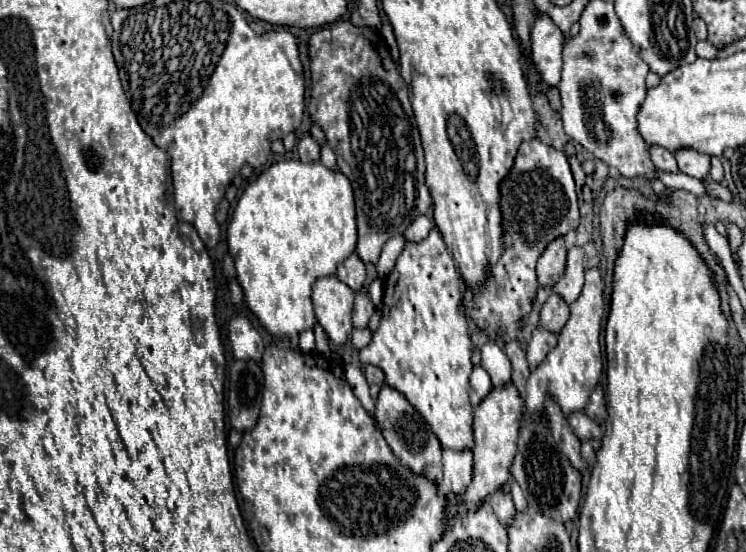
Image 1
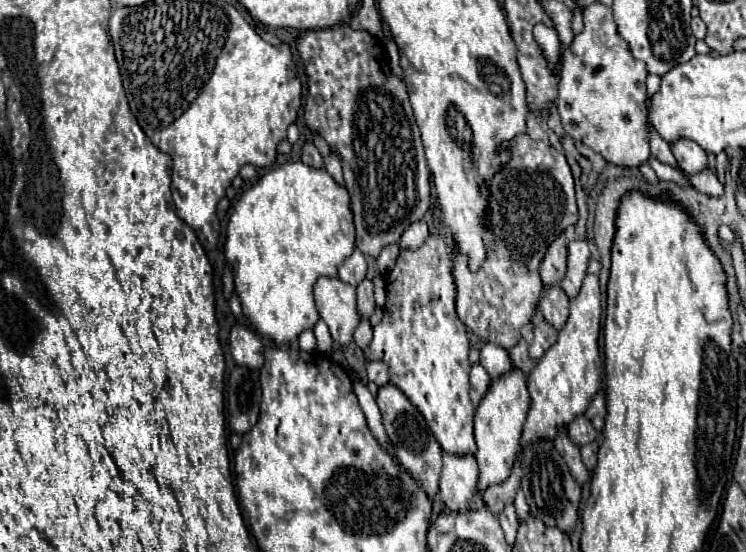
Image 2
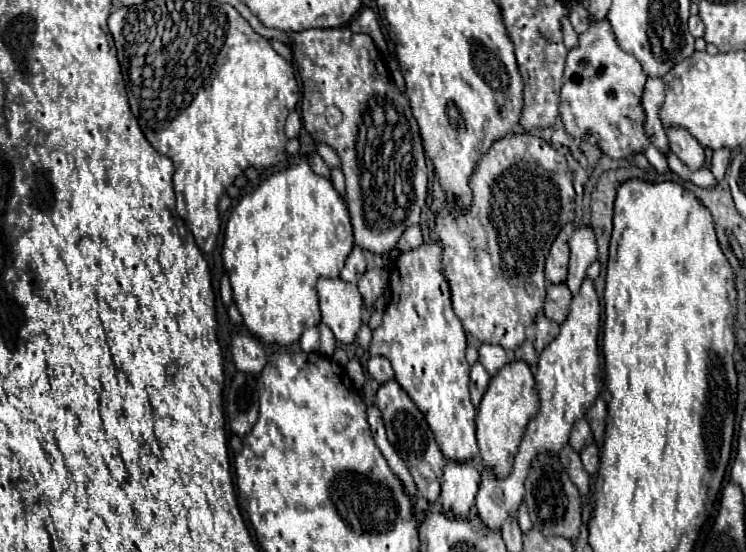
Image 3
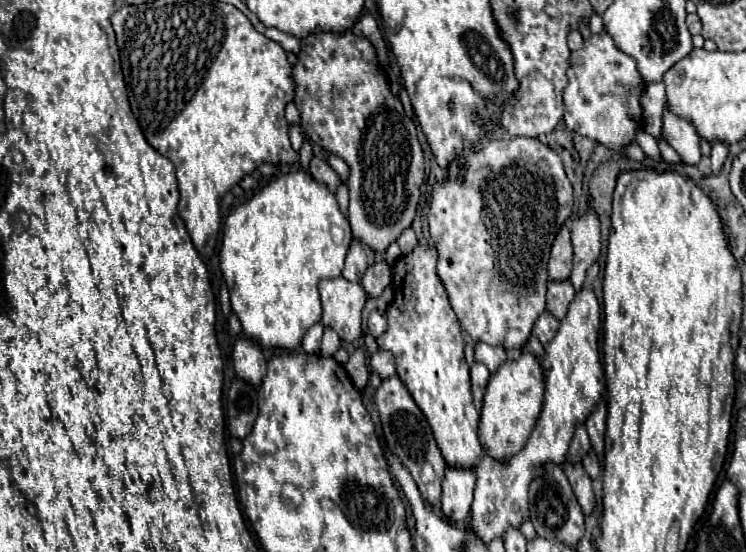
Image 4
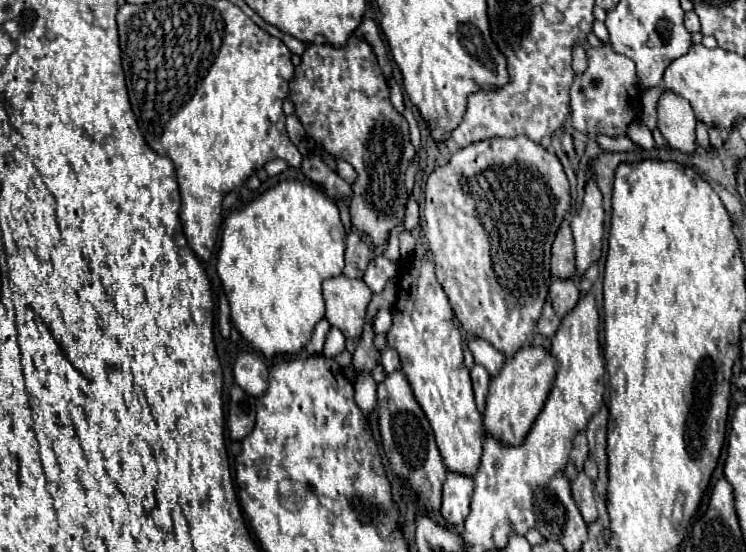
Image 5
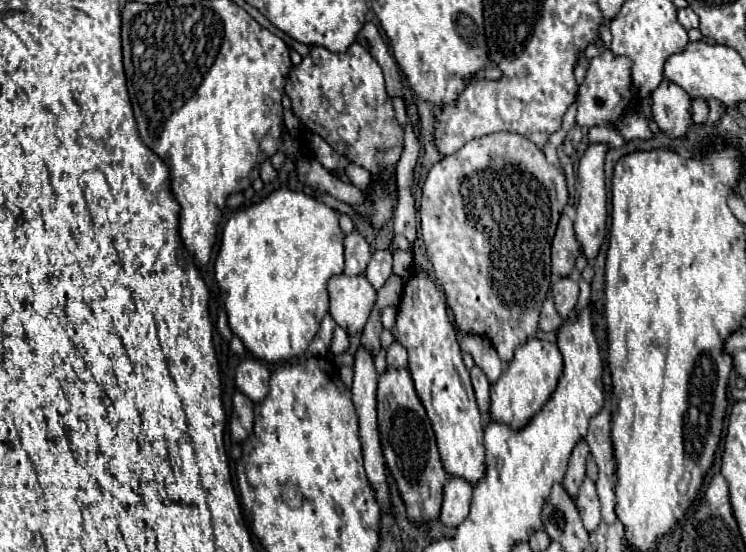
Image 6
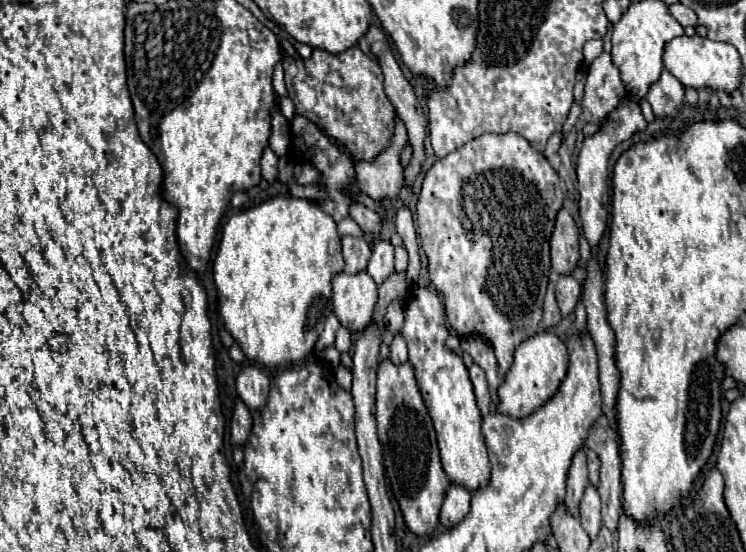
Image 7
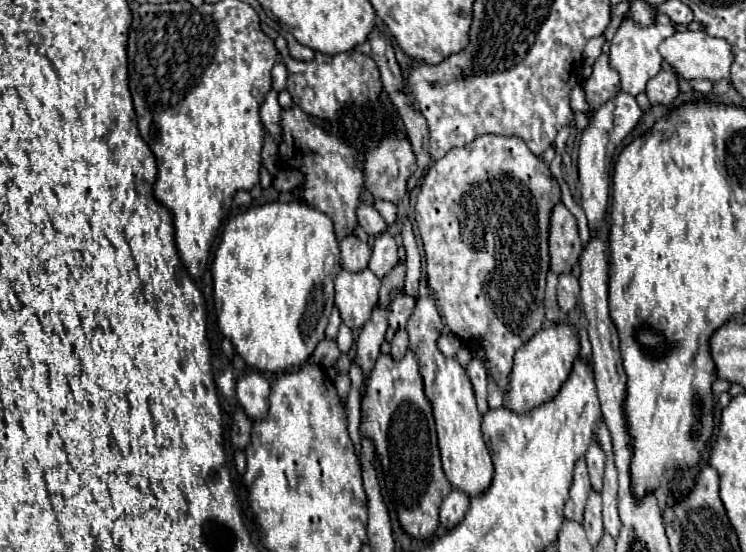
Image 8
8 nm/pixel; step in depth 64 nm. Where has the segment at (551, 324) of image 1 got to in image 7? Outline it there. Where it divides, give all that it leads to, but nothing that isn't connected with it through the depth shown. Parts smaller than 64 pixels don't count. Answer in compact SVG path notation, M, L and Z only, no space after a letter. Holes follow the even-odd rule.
M560 276L556 282L556 300L562 316L574 312L576 302L580 300L580 282L574 276Z

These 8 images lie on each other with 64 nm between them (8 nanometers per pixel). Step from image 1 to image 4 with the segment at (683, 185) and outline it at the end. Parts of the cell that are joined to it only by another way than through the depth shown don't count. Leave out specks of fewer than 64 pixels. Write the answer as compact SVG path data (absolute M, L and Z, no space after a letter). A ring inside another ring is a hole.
M638 130L636 132L636 140L640 144L640 148L646 152L646 156L650 158L660 158L660 150L658 150L658 144L656 144L656 138L652 138L646 130Z

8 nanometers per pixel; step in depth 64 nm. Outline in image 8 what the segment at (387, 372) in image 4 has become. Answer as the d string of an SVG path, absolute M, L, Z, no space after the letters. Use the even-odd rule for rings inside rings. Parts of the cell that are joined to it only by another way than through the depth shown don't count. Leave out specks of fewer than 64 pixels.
M406 328L396 330L396 336L394 336L394 340L392 340L390 346L392 346L392 356L396 360L400 360L404 356L404 352L408 350L408 332L406 332Z

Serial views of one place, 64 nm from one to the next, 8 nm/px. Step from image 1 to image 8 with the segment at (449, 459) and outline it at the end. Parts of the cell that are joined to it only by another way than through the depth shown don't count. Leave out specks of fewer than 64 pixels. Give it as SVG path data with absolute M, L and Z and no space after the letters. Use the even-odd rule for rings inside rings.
M452 490L444 500L442 500L442 506L440 506L440 524L450 530L454 528L456 524L460 524L460 520L464 520L466 512L468 512L468 504L470 504L470 498L460 492L460 490Z

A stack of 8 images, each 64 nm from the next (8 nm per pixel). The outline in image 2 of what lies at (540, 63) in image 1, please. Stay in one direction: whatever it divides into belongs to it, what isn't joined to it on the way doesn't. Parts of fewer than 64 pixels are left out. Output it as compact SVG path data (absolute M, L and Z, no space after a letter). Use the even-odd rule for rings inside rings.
M538 24L538 26L534 28L534 36L536 36L538 44L542 46L542 50L544 50L548 62L550 62L552 66L558 64L558 56L560 56L560 40L558 40L556 30Z

